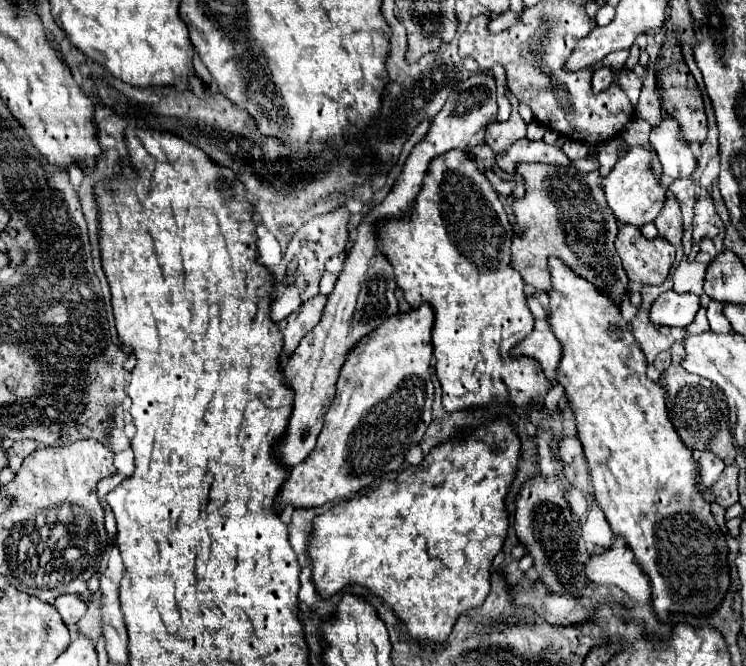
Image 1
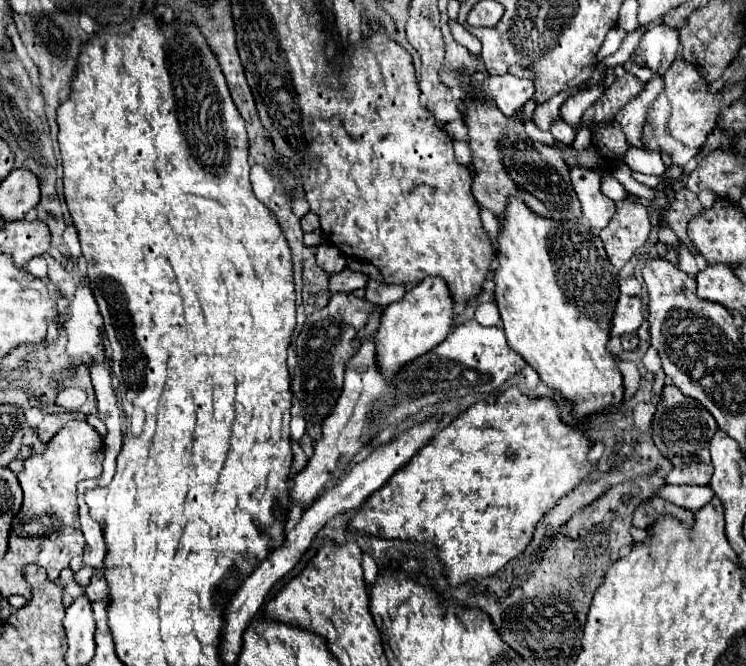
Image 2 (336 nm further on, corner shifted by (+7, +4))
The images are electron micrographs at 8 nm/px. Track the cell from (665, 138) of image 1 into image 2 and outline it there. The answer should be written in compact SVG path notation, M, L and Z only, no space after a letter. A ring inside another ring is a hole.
M665 25L653 27L641 37L635 55L655 73L655 77L663 77L679 55L677 29L669 29Z

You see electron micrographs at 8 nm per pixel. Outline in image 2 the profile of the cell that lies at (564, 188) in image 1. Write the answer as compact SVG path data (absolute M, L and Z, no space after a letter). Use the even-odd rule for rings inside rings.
M469 101L465 123L469 129L469 149L475 165L473 195L481 207L489 209L501 221L505 217L509 197L519 197L535 215L545 219L579 221L583 217L581 201L571 185L571 167L559 149L529 139L517 117L497 113L493 105L477 105L477 101Z

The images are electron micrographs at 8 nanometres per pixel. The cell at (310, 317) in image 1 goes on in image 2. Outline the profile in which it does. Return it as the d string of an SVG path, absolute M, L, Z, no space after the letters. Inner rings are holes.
M343 269L339 273L333 273L329 277L329 293L335 295L335 293L351 293L359 287L365 287L367 285L367 277L363 273L357 273L357 271L351 271L351 269Z

